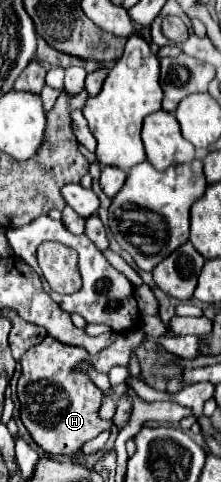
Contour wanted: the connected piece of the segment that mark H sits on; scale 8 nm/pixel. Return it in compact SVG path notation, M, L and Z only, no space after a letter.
M141 328L133 332L121 332L117 340L101 350L99 354L91 356L85 348L79 346L67 346L61 344L59 340L53 340L47 336L41 344L25 352L21 358L23 372L19 376L19 402L21 402L21 420L25 428L29 430L31 438L47 452L47 454L63 454L63 456L73 456L81 450L81 446L99 436L101 432L109 430L113 422L101 420L97 414L97 408L101 406L103 392L89 380L87 374L75 372L75 368L81 362L89 362L97 372L107 374L111 366L127 366L131 352L145 340L145 332Z

